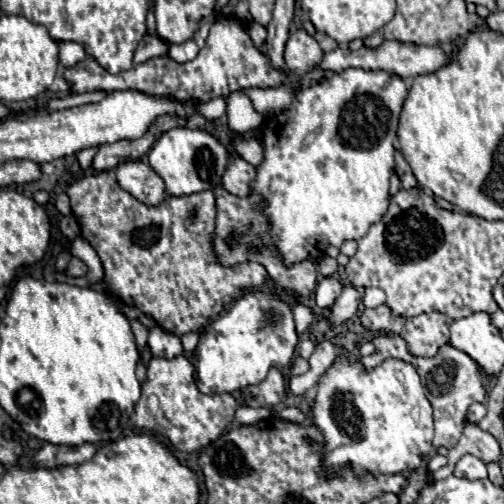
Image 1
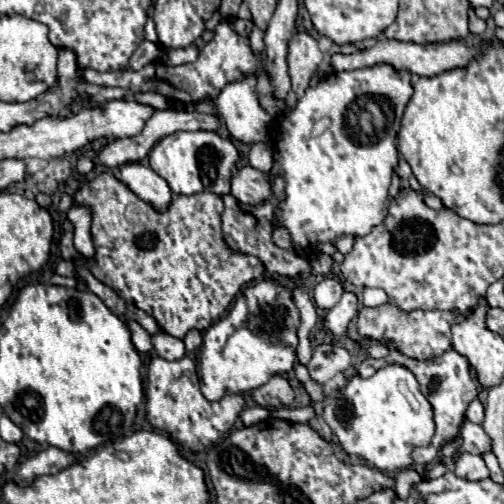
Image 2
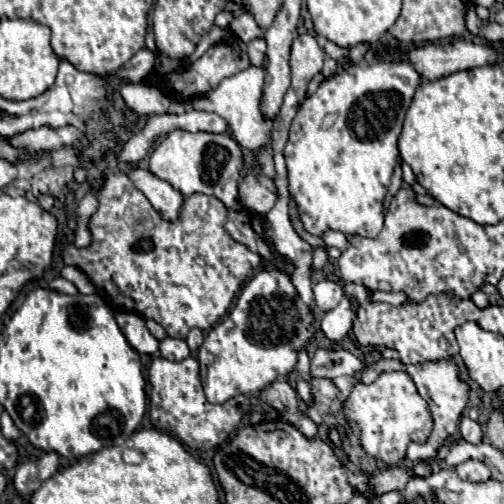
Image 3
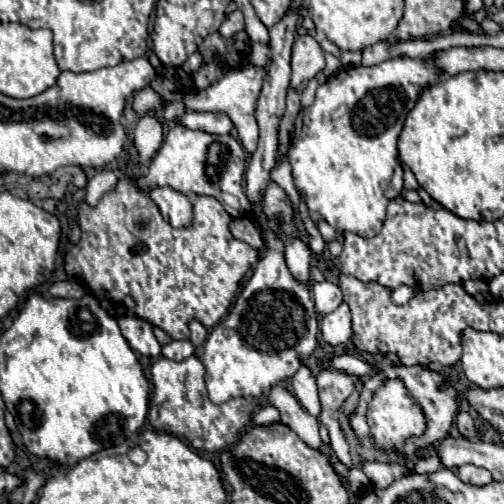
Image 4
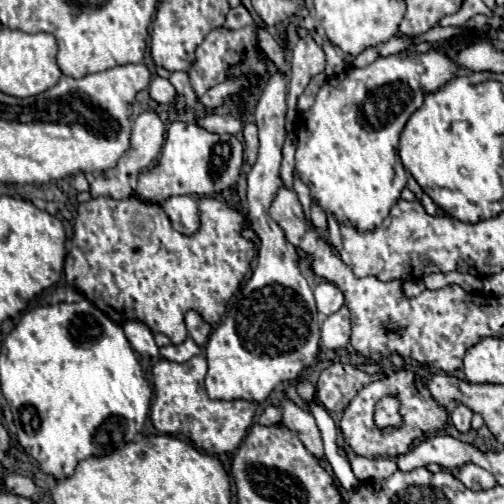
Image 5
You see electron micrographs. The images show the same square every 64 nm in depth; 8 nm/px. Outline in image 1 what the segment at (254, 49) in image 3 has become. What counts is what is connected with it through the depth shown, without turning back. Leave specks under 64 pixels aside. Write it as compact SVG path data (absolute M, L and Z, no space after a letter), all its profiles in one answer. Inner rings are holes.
M252 22L248 26L248 34L250 34L250 38L252 38L252 42L254 42L256 48L262 48L264 46L264 40L266 40L266 28L264 26Z

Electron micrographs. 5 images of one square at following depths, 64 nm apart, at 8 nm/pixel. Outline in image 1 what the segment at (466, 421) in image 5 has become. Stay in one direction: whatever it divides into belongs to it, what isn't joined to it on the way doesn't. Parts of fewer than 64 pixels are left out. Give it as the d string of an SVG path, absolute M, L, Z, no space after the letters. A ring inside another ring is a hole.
M466 424L462 438L458 440L458 444L450 450L448 454L448 464L436 472L432 472L430 476L434 480L442 480L446 476L450 476L454 472L456 462L464 456L464 454L474 454L484 462L500 462L500 446L496 442L496 438L488 432L484 432L480 426L476 424Z

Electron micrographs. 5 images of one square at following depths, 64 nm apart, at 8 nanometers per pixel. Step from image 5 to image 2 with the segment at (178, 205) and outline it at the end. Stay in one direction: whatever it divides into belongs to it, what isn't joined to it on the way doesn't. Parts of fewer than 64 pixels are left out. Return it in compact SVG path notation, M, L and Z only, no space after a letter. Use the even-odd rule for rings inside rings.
M126 164L120 170L120 180L132 188L144 202L152 204L152 208L164 212L174 200L174 194L164 178L160 178L152 168L142 164Z

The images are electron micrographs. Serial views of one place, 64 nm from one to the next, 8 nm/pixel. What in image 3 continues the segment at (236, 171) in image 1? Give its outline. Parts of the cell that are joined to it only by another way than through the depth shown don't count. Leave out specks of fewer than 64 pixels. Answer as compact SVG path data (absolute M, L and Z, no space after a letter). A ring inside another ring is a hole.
M246 174L244 180L238 184L238 190L240 190L240 196L242 196L242 202L246 208L258 212L258 214L268 214L276 200L278 200L278 190L276 190L276 184L266 178L264 174Z

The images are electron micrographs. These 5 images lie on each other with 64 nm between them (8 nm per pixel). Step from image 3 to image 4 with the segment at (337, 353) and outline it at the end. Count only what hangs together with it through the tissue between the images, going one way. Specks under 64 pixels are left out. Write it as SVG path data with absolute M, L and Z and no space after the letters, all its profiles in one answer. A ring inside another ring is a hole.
M336 356L328 362L324 362L326 368L336 368L336 370L344 370L344 372L352 372L352 374L358 374L358 376L370 376L374 374L372 366L360 358L354 358L354 356Z

